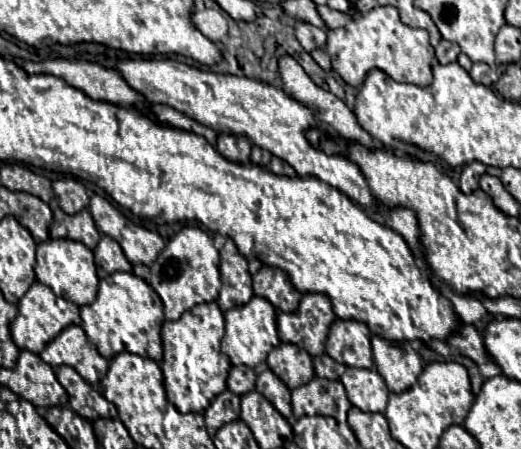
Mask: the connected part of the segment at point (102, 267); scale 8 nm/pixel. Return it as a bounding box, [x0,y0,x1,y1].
[93,235,133,279]

